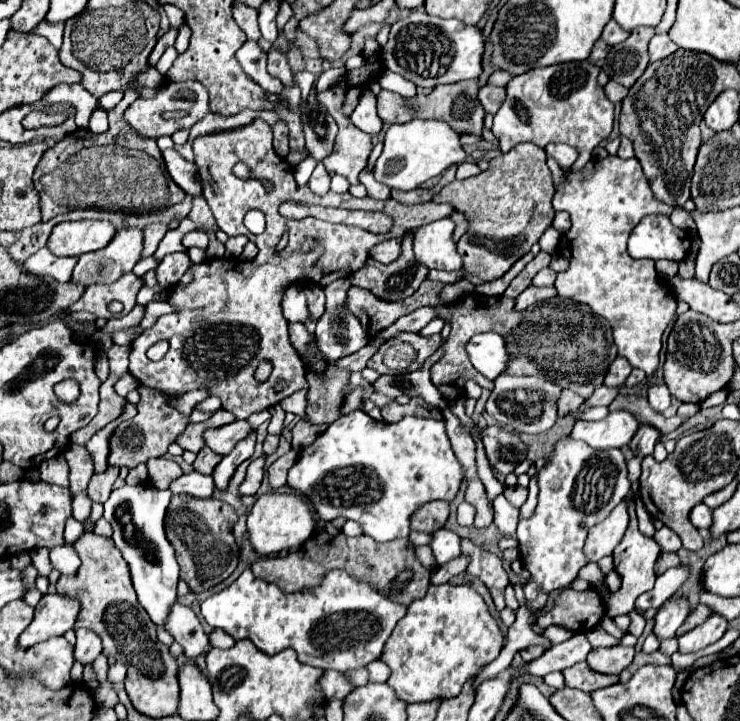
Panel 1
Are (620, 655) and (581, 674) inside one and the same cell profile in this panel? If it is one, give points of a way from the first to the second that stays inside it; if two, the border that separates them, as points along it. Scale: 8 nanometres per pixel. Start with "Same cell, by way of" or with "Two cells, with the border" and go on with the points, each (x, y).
Two cells, with the border (586, 661), (589, 663), (589, 666), (593, 670), (596, 670), (597, 672), (619, 675)

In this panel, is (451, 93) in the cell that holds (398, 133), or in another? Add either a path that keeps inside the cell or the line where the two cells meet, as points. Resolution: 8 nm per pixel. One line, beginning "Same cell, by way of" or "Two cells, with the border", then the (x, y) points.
Two cells, with the border (391, 125), (411, 122), (415, 118), (443, 120), (460, 136)

